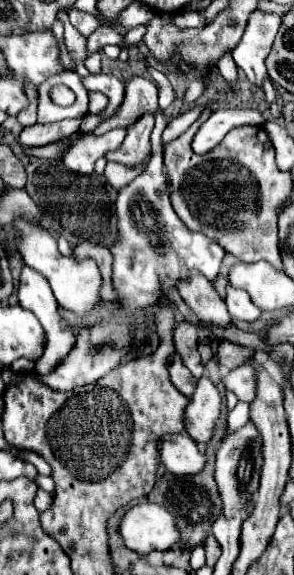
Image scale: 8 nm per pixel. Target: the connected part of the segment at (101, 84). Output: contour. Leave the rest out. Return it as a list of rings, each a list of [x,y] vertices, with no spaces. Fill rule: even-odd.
[[[99,73],[99,75],[83,77],[81,81],[83,81],[83,85],[85,85],[87,91],[101,91],[101,93],[105,93],[109,97],[109,109],[105,111],[105,115],[111,115],[113,109],[117,109],[121,105],[123,93],[125,93],[125,85],[117,77]]]

